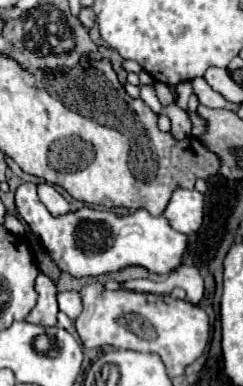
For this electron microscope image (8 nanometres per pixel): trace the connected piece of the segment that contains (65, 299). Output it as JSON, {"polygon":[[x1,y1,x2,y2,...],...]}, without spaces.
{"polygon":[[58,292,58,304,60,310,72,320,76,320,82,312,82,300,78,292]]}

